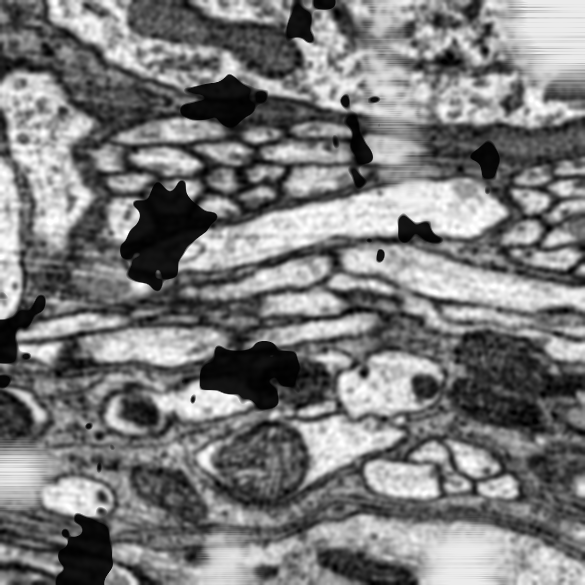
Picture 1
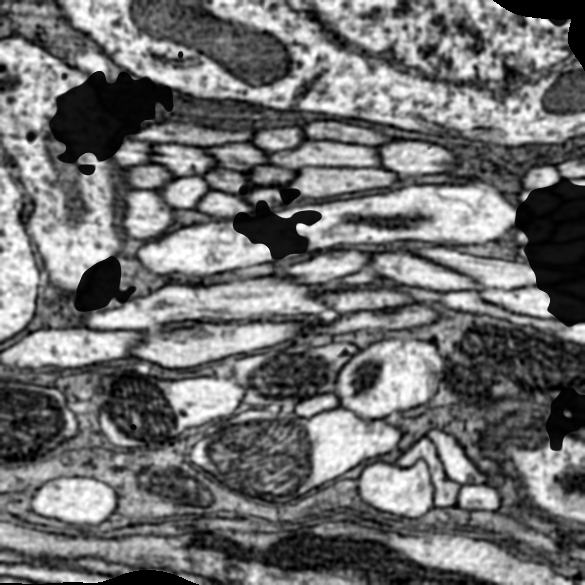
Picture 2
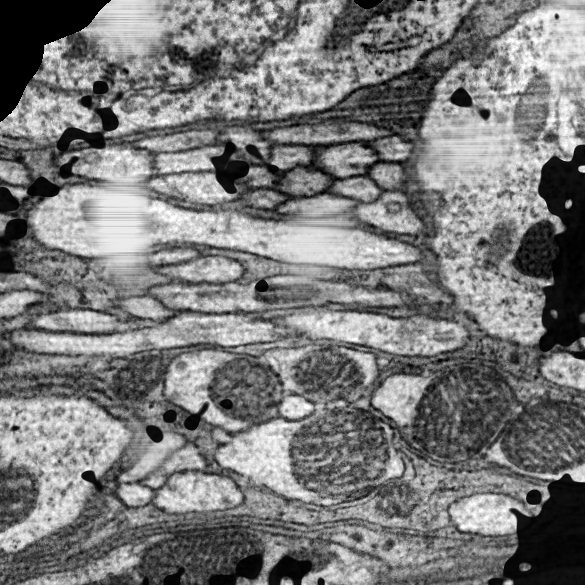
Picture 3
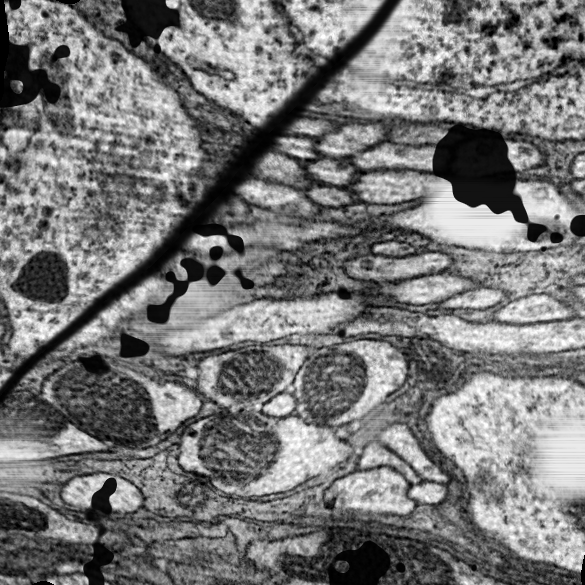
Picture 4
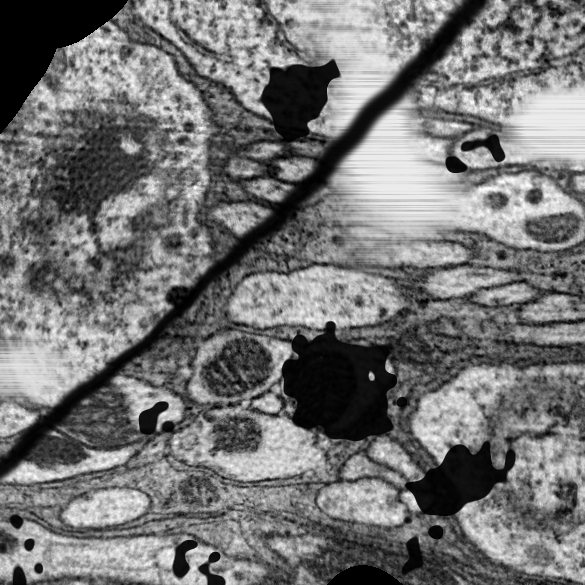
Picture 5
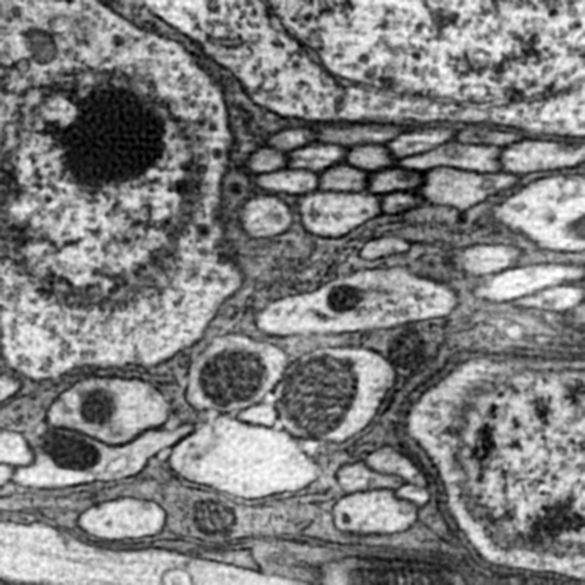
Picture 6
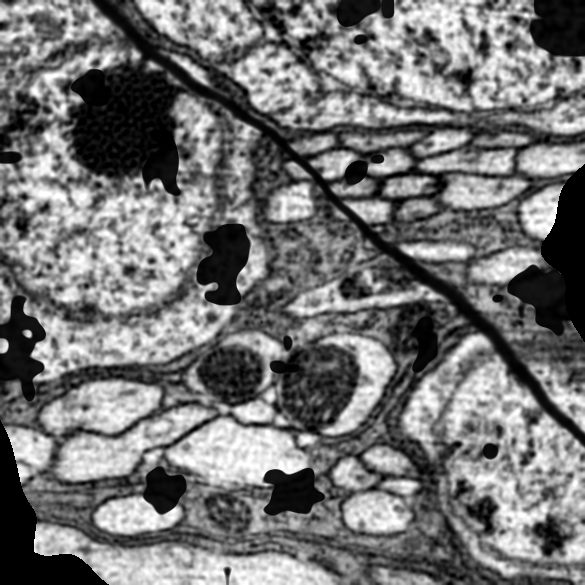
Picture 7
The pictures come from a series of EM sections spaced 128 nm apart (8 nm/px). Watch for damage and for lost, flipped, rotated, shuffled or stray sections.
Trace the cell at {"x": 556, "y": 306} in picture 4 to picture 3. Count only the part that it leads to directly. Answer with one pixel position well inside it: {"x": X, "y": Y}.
{"x": 85, "y": 321}

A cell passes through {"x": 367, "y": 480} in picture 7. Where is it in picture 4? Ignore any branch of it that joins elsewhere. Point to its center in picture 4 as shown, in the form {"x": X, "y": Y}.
{"x": 375, "y": 455}

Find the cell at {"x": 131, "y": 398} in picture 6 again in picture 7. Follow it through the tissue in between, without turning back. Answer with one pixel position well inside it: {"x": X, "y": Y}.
{"x": 111, "y": 406}

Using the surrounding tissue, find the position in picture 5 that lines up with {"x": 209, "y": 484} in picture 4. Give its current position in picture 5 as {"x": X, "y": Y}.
{"x": 208, "y": 473}

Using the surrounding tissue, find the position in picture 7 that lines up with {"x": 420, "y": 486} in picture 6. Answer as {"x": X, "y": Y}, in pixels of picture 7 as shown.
{"x": 426, "y": 480}

